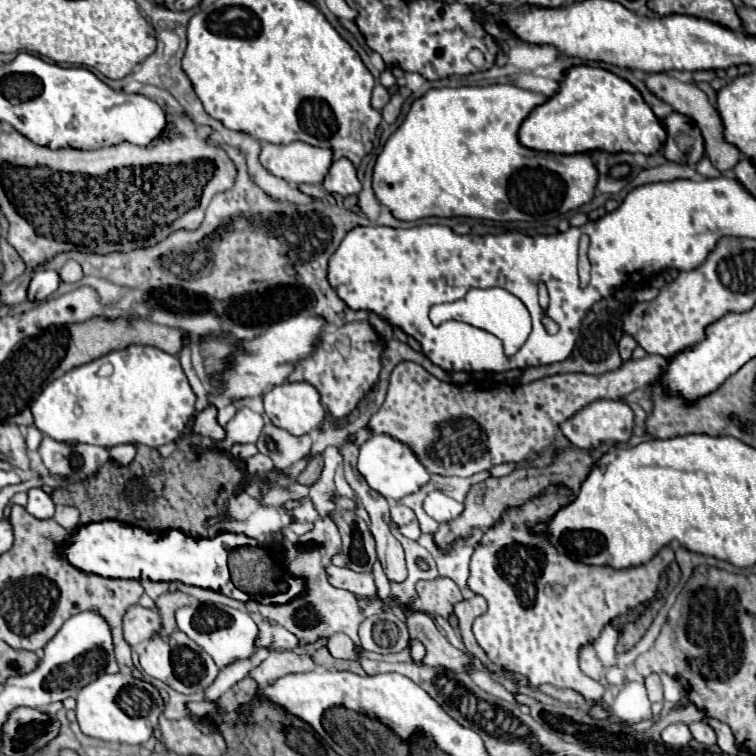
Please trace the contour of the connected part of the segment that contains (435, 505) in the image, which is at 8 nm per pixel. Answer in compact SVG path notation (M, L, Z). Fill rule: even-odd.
M431 491L425 501L423 501L423 509L427 511L427 515L431 515L435 521L449 521L457 515L461 515L463 503L457 503L455 499L447 497L441 491Z

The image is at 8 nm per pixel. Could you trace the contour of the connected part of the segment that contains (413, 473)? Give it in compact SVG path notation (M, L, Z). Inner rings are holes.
M373 435L363 443L359 451L357 469L373 491L377 491L385 499L395 499L395 501L403 499L409 493L419 491L419 487L425 485L431 477L427 469L417 461L417 457L413 457L407 445L401 445L399 441L393 441L391 437L385 437L385 435Z

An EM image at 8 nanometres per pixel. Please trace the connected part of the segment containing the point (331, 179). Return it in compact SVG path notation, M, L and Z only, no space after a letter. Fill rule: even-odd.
M335 161L329 169L329 173L323 179L323 189L327 193L337 193L337 195L353 195L361 191L361 183L357 179L357 171L351 161Z

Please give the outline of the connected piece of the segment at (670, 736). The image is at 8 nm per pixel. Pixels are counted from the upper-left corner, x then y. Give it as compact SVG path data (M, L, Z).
M685 723L669 725L661 731L661 739L663 739L663 743L667 743L671 747L685 747L691 741L691 731Z

